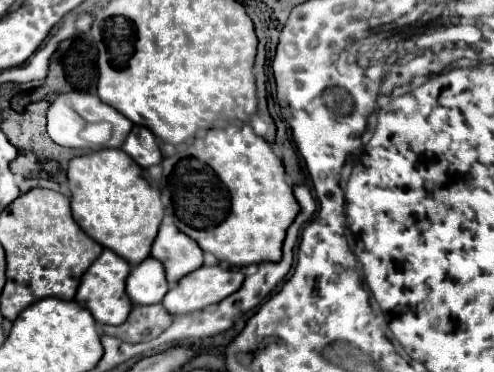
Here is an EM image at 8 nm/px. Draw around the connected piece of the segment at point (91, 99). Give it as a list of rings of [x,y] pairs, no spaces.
[[[70,91],[58,95],[46,113],[48,117],[48,135],[54,143],[74,149],[92,149],[98,151],[104,147],[120,147],[132,129],[132,121],[124,117],[114,107],[102,103],[98,95],[86,91]]]

